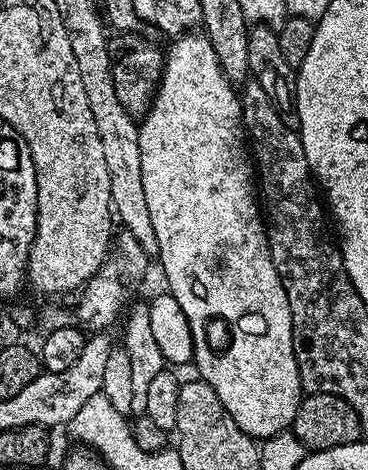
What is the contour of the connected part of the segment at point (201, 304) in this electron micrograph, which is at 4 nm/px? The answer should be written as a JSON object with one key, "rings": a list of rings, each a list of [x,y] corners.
{"rings":[[[185,32],[175,39],[172,47],[167,47],[164,59],[164,74],[160,78],[160,86],[152,97],[152,107],[139,123],[140,147],[142,148],[142,188],[146,192],[146,205],[150,211],[150,220],[154,224],[154,236],[158,240],[158,261],[164,269],[164,278],[168,281],[167,293],[178,300],[178,308],[186,312],[186,320],[190,324],[190,332],[194,340],[194,367],[199,377],[222,400],[222,408],[230,412],[234,424],[242,428],[251,438],[263,440],[280,434],[289,429],[294,416],[300,407],[302,391],[300,373],[294,356],[294,340],[292,339],[292,313],[290,300],[286,300],[286,288],[282,288],[282,280],[274,268],[274,260],[268,251],[268,235],[266,222],[262,217],[262,206],[258,201],[258,186],[254,181],[254,166],[250,161],[250,150],[246,145],[246,135],[242,125],[242,102],[234,91],[233,83],[226,80],[222,68],[218,64],[218,56],[214,56],[214,48],[210,48],[208,35],[203,32]]]}

